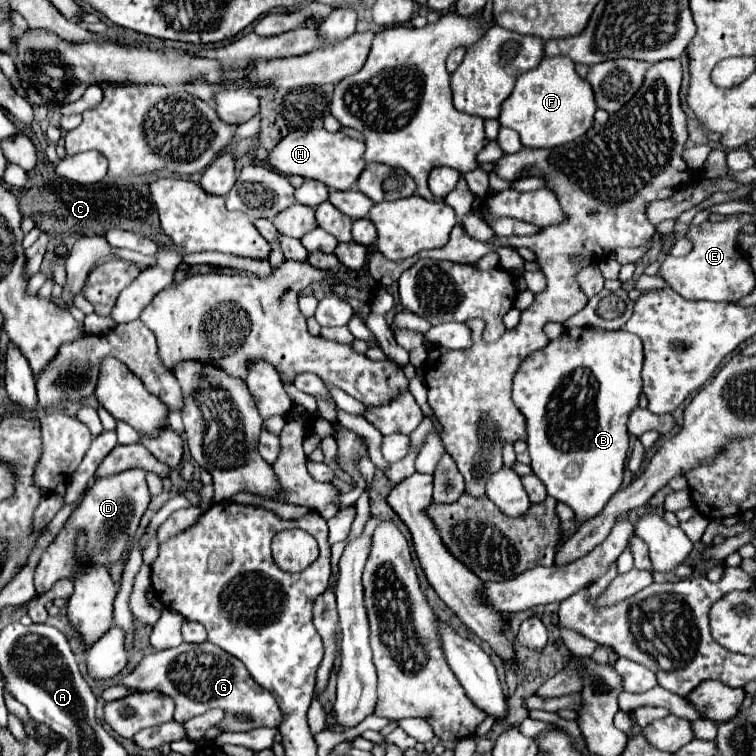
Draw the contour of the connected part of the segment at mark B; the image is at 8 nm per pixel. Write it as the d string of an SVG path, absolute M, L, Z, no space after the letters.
M575 327L563 331L545 349L529 355L513 379L513 401L527 419L531 467L547 487L547 493L573 509L573 521L579 525L597 517L623 483L629 451L627 419L643 393L641 367L643 345L637 335L625 331L595 333L593 327Z

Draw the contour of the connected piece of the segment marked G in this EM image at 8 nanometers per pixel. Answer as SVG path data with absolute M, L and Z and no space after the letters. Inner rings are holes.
M207 641L199 643L199 645L181 643L175 649L147 653L143 657L143 661L137 665L137 669L131 675L123 677L121 683L127 685L127 687L135 687L139 691L153 691L155 689L155 691L159 691L163 695L169 695L175 701L175 721L179 721L179 723L183 723L187 719L193 719L197 715L203 715L209 709L223 709L227 713L227 717L231 721L229 731L251 731L251 729L257 729L257 727L279 727L279 723L283 719L273 695L253 681L253 677L245 669L245 665L239 659L231 657L229 653L221 651L217 645L211 645ZM231 715L235 717L235 721L237 721L239 715L247 715L247 721L239 721L239 727L231 727L231 725L235 725Z

